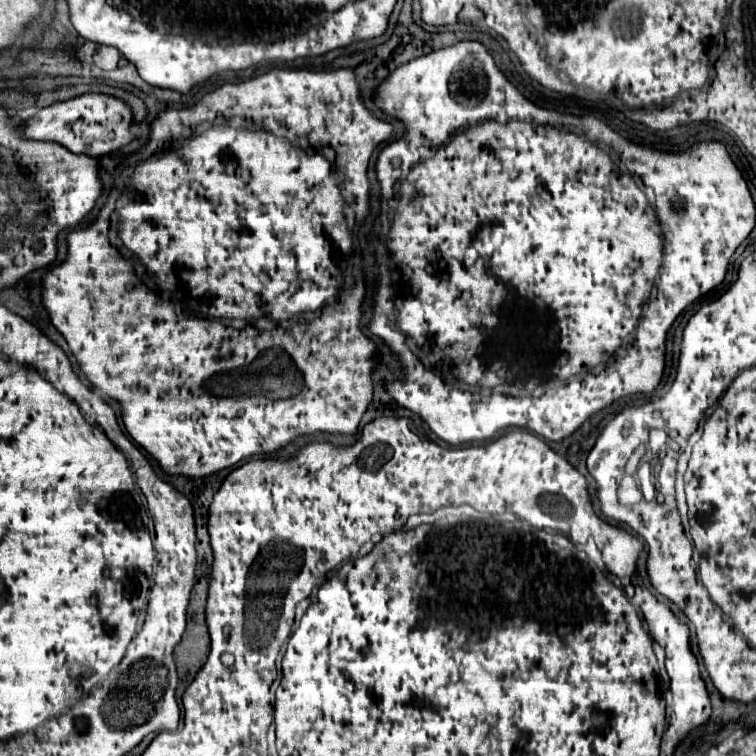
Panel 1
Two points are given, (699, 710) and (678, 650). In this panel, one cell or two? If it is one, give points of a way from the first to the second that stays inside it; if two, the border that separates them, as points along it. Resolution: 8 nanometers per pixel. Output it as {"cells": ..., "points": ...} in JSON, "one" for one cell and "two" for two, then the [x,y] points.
{"cells":"one","points":[[682,680]]}

